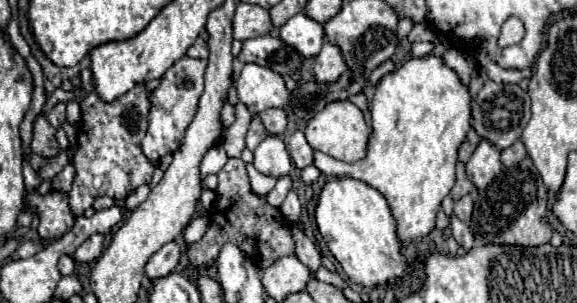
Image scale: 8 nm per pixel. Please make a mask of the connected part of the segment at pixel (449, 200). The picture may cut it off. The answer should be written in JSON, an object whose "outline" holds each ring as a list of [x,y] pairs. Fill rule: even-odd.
{"outline":[[[457,162],[457,182],[453,186],[453,190],[447,194],[447,198],[443,200],[443,210],[445,214],[451,214],[451,208],[455,204],[455,200],[459,200],[461,196],[473,192],[473,184],[471,180],[465,176],[465,164],[463,162]]]}

